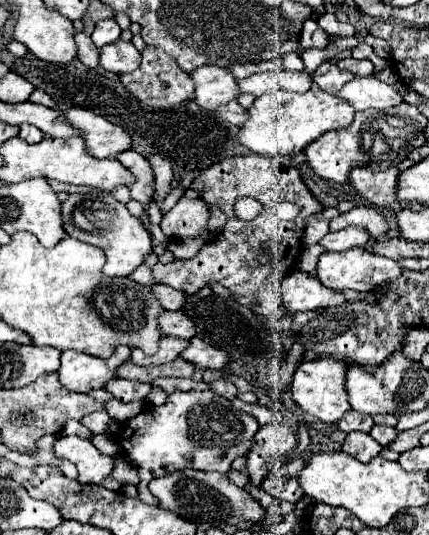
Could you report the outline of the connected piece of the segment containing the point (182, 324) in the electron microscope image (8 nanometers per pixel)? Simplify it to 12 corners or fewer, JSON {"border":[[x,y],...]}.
{"border":[[182,312],[158,316],[164,336],[190,340],[194,324]]}

